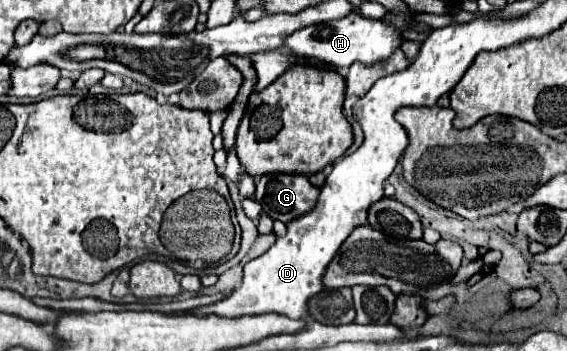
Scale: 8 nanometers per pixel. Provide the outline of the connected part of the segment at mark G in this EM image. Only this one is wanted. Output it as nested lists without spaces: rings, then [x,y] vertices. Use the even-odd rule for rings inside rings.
[[[267,174],[261,176],[255,190],[255,200],[261,204],[263,214],[285,224],[311,212],[317,196],[319,188],[305,174]]]

